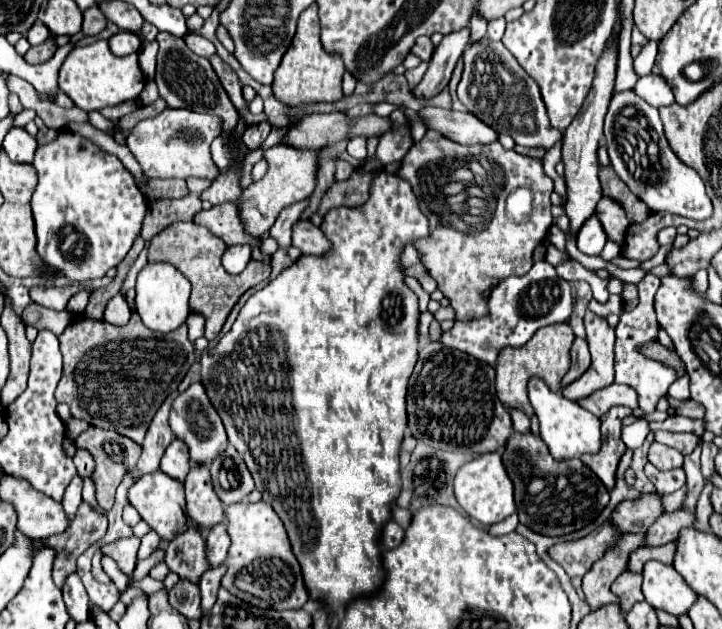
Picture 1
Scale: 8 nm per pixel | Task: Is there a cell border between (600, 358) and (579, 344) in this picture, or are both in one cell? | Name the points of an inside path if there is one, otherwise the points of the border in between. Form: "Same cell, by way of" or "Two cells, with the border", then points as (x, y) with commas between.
Two cells, with the border (563, 387), (569, 386), (572, 382), (578, 380), (590, 368), (591, 354), (586, 339)

